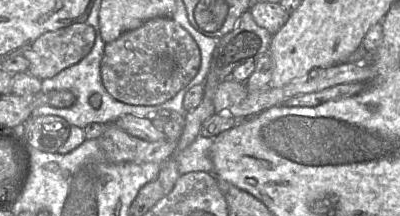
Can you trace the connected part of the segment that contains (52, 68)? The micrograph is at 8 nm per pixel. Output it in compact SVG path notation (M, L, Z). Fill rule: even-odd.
M87 23L46 32L23 53L30 62L27 72L41 80L55 77L84 59L95 40L96 31Z

